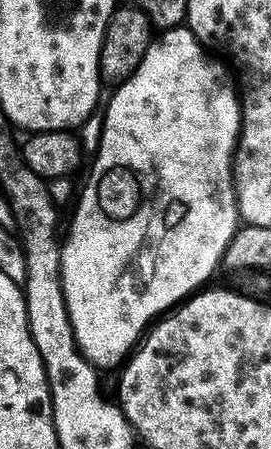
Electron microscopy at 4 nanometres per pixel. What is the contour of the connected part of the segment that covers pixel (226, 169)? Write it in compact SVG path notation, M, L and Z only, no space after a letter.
M186 26L161 31L149 44L138 70L134 70L131 78L113 91L116 93L113 94L112 101L108 104L108 110L106 109L103 113L104 124L100 134L100 145L94 152L96 161L93 162L92 169L88 172L88 181L85 182L84 189L81 192L79 189L78 199L75 201L76 209L72 212L72 225L68 228L68 237L65 240L63 237L60 248L60 286L64 291L64 302L72 334L84 359L91 362L97 369L112 368L115 364L123 365L126 357L137 347L138 341L157 317L167 313L173 306L179 305L201 286L207 285L209 283L207 280L211 278L216 263L218 265L221 263L225 249L231 244L232 237L238 231L236 189L232 183L232 161L238 147L240 101L229 69L227 67L224 69L215 58L217 59L215 55L206 51L204 45Z

